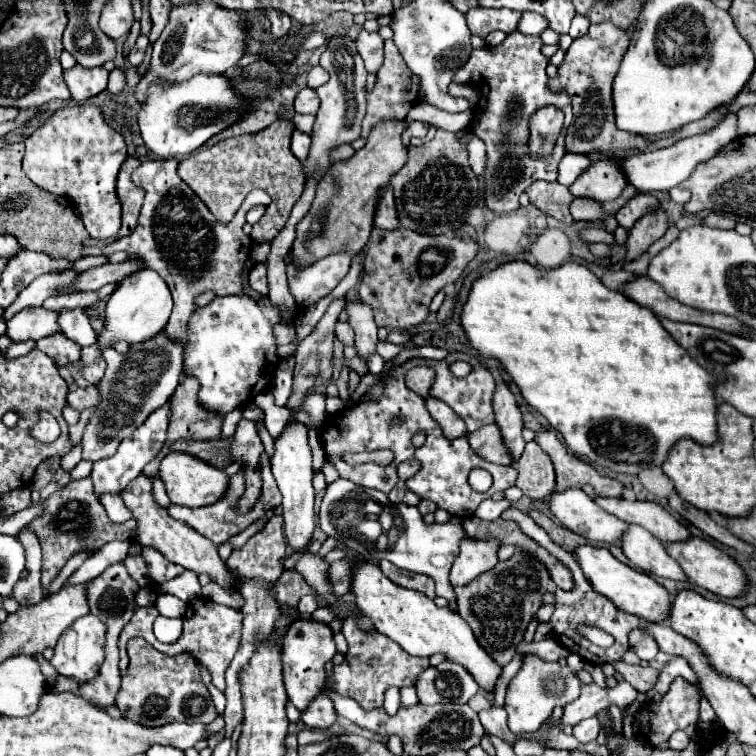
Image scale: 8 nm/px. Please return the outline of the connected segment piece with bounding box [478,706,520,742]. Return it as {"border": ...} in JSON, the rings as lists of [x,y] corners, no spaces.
{"border":[[[490,706],[488,710],[480,710],[478,718],[484,726],[484,730],[492,736],[502,738],[504,742],[516,742],[520,736],[512,736],[512,732],[506,726],[506,710],[502,706]]]}

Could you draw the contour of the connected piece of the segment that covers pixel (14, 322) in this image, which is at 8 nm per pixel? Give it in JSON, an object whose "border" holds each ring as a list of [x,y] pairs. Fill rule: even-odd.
{"border":[[[24,308],[6,322],[6,336],[12,342],[40,340],[52,332],[58,332],[58,312],[44,308]]]}

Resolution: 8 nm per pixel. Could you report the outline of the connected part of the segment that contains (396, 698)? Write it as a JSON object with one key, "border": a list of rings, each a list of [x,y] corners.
{"border":[[[396,686],[386,690],[386,700],[384,700],[384,710],[388,714],[394,714],[400,708],[400,690]]]}

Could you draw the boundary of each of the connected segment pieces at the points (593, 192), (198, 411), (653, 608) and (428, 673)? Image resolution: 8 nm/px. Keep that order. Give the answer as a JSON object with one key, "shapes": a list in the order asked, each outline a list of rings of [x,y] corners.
{"shapes":[[[[600,160],[592,162],[570,186],[570,192],[576,198],[592,198],[598,202],[608,202],[620,196],[628,186],[626,174],[622,172],[622,162],[618,160]]],[[[186,376],[172,396],[172,416],[168,426],[168,442],[180,438],[212,440],[222,432],[222,418],[216,412],[206,410],[198,400],[200,382],[194,376]]],[[[582,544],[574,550],[574,556],[586,580],[592,584],[592,588],[604,594],[606,598],[610,598],[620,610],[636,614],[646,622],[664,622],[664,616],[668,616],[668,608],[670,608],[670,594],[666,592],[664,586],[660,586],[648,574],[640,574],[634,568],[622,564],[610,554],[608,548],[596,548],[590,544]]],[[[444,660],[438,666],[428,666],[422,670],[416,680],[416,690],[420,704],[466,704],[480,688],[462,664]]]]}

